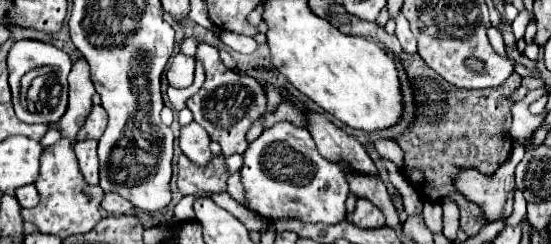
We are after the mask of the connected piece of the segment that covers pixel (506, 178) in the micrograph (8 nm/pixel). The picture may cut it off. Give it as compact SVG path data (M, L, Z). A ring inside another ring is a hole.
M514 145L512 153L508 157L508 161L502 163L502 167L494 173L494 175L480 175L478 171L460 171L460 179L456 179L456 189L466 197L472 199L476 203L480 203L480 207L484 209L484 213L488 215L488 219L506 219L512 215L512 203L514 203L514 169L516 165L522 161L526 149L524 145Z

